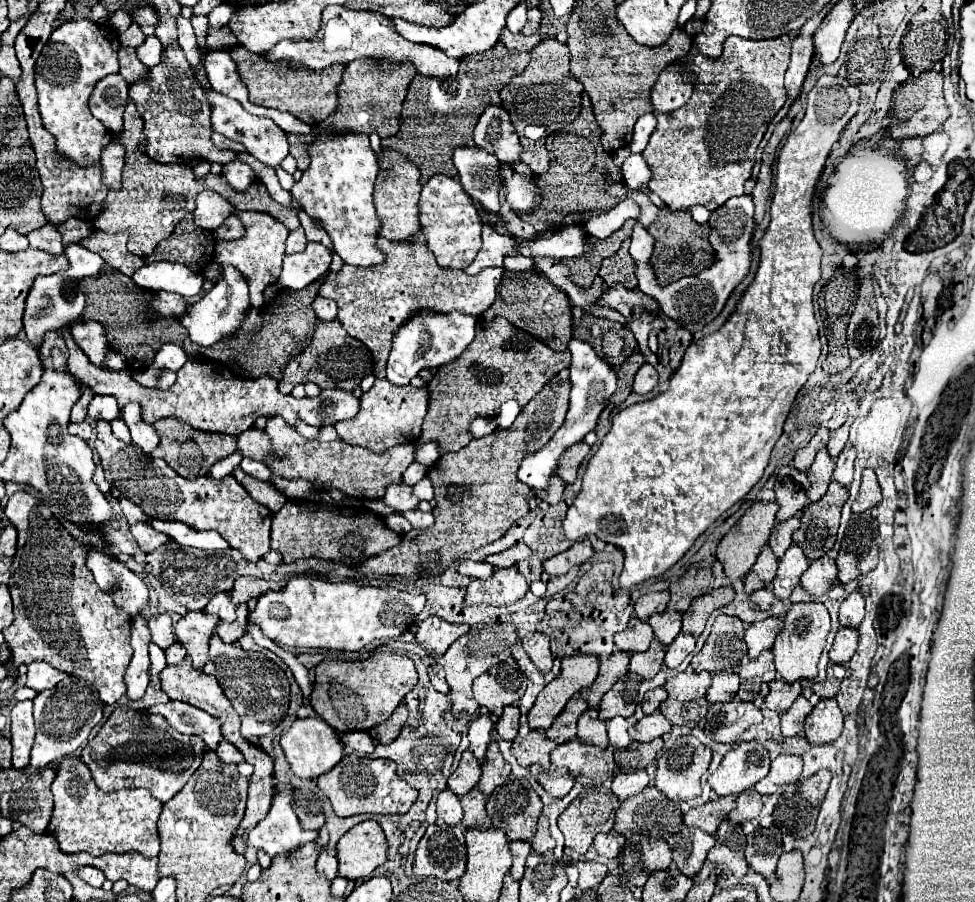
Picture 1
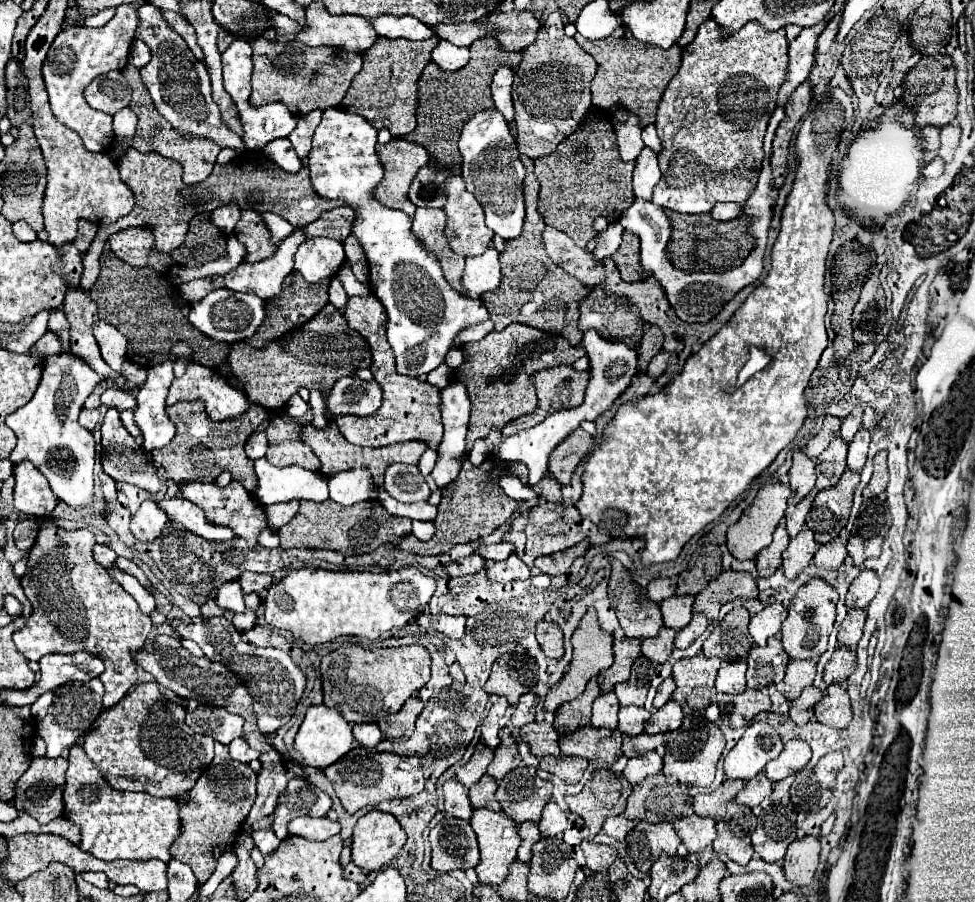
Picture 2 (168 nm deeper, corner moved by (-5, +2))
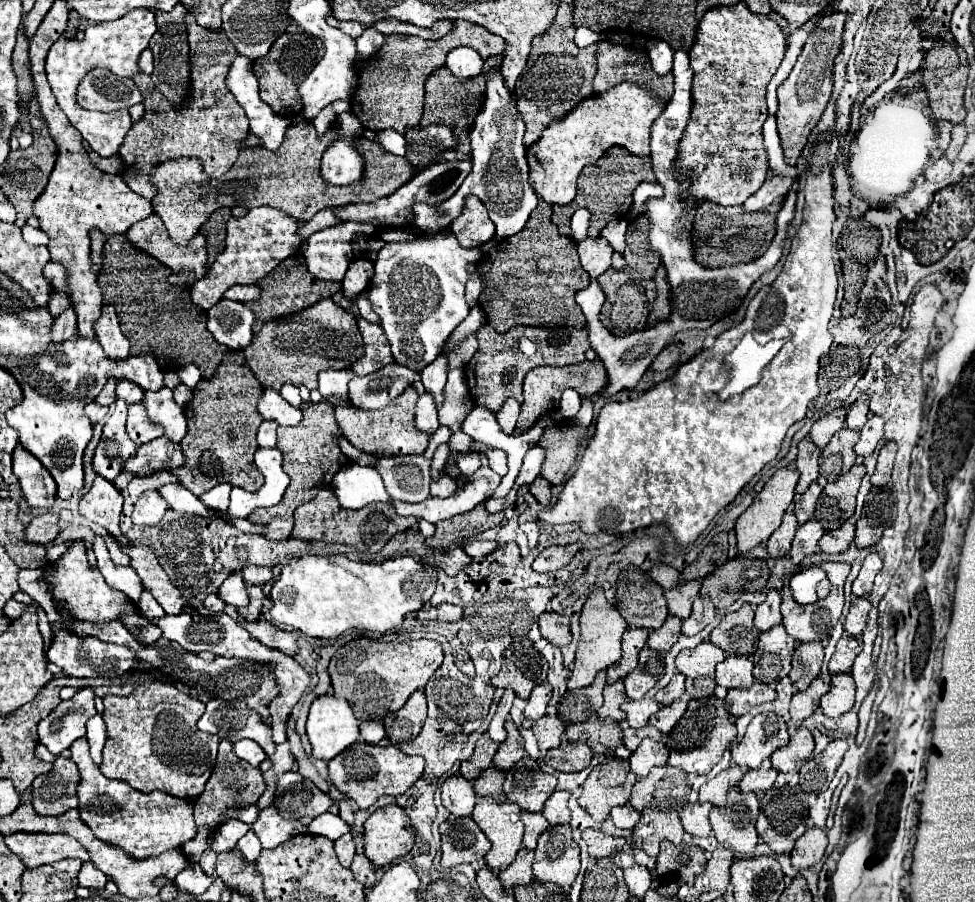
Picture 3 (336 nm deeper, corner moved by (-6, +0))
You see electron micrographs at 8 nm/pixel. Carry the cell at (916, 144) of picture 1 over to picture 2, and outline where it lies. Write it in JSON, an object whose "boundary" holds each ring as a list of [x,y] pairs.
{"boundary":[[[925,126],[925,128],[921,128],[921,136],[925,136],[925,150],[927,152],[939,150],[939,128]]]}

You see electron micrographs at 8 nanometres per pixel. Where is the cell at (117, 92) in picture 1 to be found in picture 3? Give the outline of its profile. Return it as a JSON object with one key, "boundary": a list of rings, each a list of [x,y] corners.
{"boundary":[[[94,68],[82,78],[76,100],[86,110],[110,112],[142,102],[142,94],[132,80],[120,78],[106,68]]]}

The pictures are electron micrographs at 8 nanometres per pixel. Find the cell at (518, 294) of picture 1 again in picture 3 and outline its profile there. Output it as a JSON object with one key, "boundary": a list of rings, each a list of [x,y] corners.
{"boundary":[[[542,198],[530,214],[530,222],[514,238],[500,240],[494,256],[484,254],[478,260],[478,272],[486,282],[478,306],[486,314],[486,322],[498,332],[508,332],[516,324],[542,328],[586,324],[574,296],[590,284],[590,276],[578,262],[576,242],[558,234],[558,226],[552,222],[552,206]]]}

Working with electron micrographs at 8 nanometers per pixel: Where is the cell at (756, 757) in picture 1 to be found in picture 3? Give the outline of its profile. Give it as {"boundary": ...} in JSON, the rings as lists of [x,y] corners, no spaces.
{"boundary":[[[760,712],[748,724],[744,738],[732,746],[732,758],[740,766],[758,768],[760,762],[772,756],[790,740],[786,722],[774,712]]]}

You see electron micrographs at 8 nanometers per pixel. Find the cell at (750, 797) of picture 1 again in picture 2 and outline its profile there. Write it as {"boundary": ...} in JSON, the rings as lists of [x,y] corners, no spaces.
{"boundary":[[[765,772],[757,774],[755,780],[747,780],[745,782],[745,788],[737,794],[735,802],[737,804],[743,804],[743,806],[749,806],[749,808],[755,808],[759,806],[765,798],[771,796],[771,782],[765,778]]]}

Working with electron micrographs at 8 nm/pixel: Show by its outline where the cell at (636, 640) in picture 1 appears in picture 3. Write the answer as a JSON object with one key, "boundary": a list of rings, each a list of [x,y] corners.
{"boundary":[[[638,566],[620,572],[616,584],[616,608],[630,628],[656,630],[668,616],[662,588]]]}

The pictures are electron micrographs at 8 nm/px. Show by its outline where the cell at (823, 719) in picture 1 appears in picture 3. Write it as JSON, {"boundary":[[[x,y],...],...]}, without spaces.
{"boundary":[[[834,674],[830,692],[820,700],[820,708],[828,718],[838,718],[854,706],[854,678],[850,674]]]}

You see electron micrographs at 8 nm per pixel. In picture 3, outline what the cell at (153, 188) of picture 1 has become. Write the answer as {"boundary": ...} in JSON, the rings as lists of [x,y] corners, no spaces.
{"boundary":[[[302,122],[296,126],[292,124],[286,128],[286,138],[278,150],[262,150],[260,146],[242,148],[234,168],[228,170],[222,178],[216,178],[214,186],[192,182],[192,178],[208,178],[198,158],[178,158],[164,162],[152,170],[154,174],[150,174],[152,182],[158,188],[152,200],[152,208],[166,224],[170,238],[176,244],[188,244],[190,238],[198,232],[198,228],[210,218],[210,214],[222,206],[242,206],[248,210],[258,206],[274,206],[298,218],[300,222],[306,222],[322,208],[374,202],[378,198],[390,196],[394,194],[394,190],[398,190],[404,182],[412,178],[414,170],[406,162],[406,158],[394,156],[382,150],[376,142],[360,136],[354,140],[354,146],[364,158],[362,180],[352,182],[348,186],[328,186],[328,182],[324,182],[320,176],[320,160],[324,150],[328,150],[338,136],[338,126],[330,126],[322,136],[318,136],[312,122]]]}

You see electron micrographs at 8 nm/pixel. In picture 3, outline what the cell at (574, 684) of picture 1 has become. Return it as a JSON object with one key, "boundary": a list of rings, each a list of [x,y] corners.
{"boundary":[[[596,588],[588,596],[588,600],[586,600],[586,604],[582,608],[582,614],[580,614],[580,642],[578,642],[576,664],[574,664],[570,682],[568,682],[568,690],[576,690],[576,688],[590,686],[592,680],[596,678],[596,674],[600,670],[606,670],[608,666],[612,666],[620,658],[620,654],[622,654],[620,640],[622,640],[622,634],[626,632],[626,628],[628,628],[626,620],[606,600],[604,590],[602,588]]]}

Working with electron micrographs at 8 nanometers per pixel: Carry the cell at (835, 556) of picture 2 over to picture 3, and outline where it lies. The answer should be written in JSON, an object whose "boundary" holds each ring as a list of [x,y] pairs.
{"boundary":[[[844,522],[838,530],[824,534],[824,538],[820,540],[820,550],[826,554],[840,554],[840,552],[848,550],[852,540],[854,540],[854,524]]]}

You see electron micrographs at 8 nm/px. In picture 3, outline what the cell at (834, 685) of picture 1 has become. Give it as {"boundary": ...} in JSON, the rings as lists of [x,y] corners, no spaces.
{"boundary":[[[842,634],[842,638],[836,644],[836,652],[830,658],[830,662],[828,662],[830,672],[834,672],[834,674],[850,672],[850,666],[852,666],[854,658],[858,656],[860,650],[862,650],[862,640],[858,636]]]}

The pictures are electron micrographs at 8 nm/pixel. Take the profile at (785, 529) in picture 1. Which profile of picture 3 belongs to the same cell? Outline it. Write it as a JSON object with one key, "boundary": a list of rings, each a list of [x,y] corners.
{"boundary":[[[820,476],[818,480],[814,480],[814,484],[796,498],[796,504],[794,504],[794,512],[796,512],[796,518],[798,518],[798,524],[804,524],[812,518],[814,510],[816,510],[816,502],[818,502],[818,496],[822,494],[826,486],[826,480]]]}

